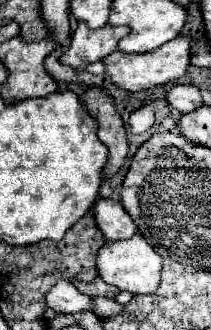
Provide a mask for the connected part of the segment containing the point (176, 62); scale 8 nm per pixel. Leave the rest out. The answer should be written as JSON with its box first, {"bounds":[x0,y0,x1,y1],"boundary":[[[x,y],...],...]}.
{"bounds":[102,36,190,92],"boundary":[[[178,36],[166,44],[162,44],[158,50],[154,52],[146,52],[146,54],[126,54],[126,52],[112,52],[110,56],[106,56],[102,62],[106,64],[106,72],[108,76],[122,88],[128,92],[140,92],[146,88],[154,88],[154,86],[162,86],[166,82],[178,80],[182,76],[186,76],[188,68],[190,68],[190,36]]]}

